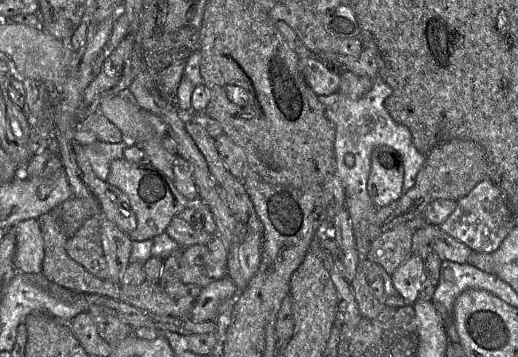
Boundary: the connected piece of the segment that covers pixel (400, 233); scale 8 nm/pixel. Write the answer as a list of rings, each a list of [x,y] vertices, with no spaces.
[[[399,224],[374,239],[367,259],[382,266],[391,275],[412,254],[413,231]]]

